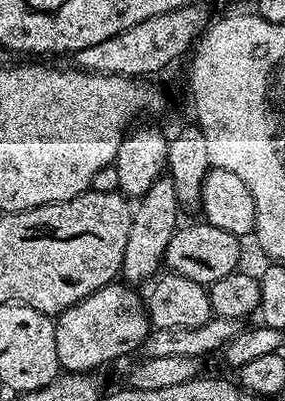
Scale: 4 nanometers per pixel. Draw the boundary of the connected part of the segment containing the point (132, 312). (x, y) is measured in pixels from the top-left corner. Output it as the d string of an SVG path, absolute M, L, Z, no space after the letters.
M115 281L96 289L84 301L72 305L67 311L54 319L56 329L56 357L58 366L66 373L94 373L105 363L110 363L113 359L122 359L125 355L130 355L134 350L141 348L145 344L152 330L150 316L146 313L146 305L143 296L137 295L133 286L122 281Z

